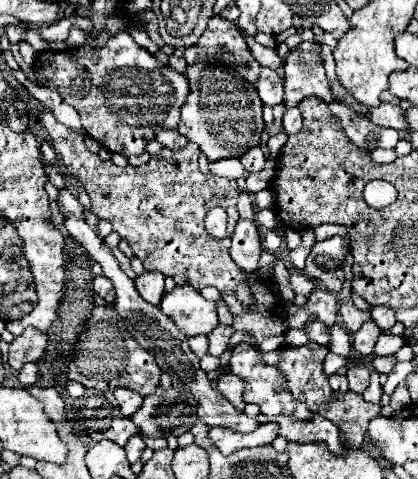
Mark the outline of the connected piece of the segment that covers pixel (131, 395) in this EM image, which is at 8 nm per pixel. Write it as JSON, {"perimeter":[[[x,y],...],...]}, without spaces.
{"perimeter":[[[117,388],[115,390],[115,398],[117,398],[119,410],[121,410],[121,414],[125,418],[131,418],[143,406],[143,396],[139,396],[137,392],[127,390],[127,388]]]}

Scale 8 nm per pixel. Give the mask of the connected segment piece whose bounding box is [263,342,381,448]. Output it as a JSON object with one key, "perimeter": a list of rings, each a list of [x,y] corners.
{"perimeter":[[[309,342],[301,348],[293,348],[293,346],[283,346],[275,352],[267,352],[263,354],[263,360],[275,368],[279,368],[283,374],[285,374],[285,382],[287,382],[287,388],[291,390],[293,398],[307,404],[307,408],[313,412],[313,414],[321,414],[325,416],[327,420],[331,420],[343,434],[343,440],[353,446],[353,448],[359,448],[363,446],[365,442],[365,432],[367,432],[367,424],[369,420],[373,420],[375,416],[379,416],[381,408],[379,404],[369,404],[363,400],[361,394],[357,394],[348,390],[347,392],[335,392],[331,390],[329,386],[329,380],[327,376],[323,374],[323,360],[325,360],[325,354],[329,350],[325,346],[319,346],[315,342]]]}

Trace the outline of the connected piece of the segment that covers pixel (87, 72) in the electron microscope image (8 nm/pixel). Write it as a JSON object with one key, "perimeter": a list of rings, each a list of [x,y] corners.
{"perimeter":[[[127,32],[109,38],[101,48],[85,44],[65,52],[39,52],[29,80],[55,88],[79,112],[81,124],[91,138],[103,148],[127,158],[131,154],[143,154],[155,130],[177,128],[179,112],[189,92],[189,82],[183,74],[159,64]]]}

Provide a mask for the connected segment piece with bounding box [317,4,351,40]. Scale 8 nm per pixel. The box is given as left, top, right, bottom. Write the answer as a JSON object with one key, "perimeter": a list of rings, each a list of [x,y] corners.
{"perimeter":[[[333,4],[325,14],[321,14],[317,18],[317,26],[321,26],[325,32],[333,34],[337,40],[351,28],[347,16],[341,12],[341,8],[337,4]]]}

